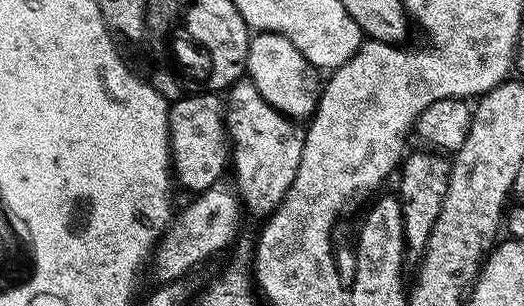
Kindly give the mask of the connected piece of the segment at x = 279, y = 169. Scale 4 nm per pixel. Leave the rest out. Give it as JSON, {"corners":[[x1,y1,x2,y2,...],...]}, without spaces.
{"corners":[[246,76,224,94,226,133,232,147,232,174,238,177,236,189,247,211,269,216,284,200,304,152,306,131,295,119,268,104,256,84]]}

